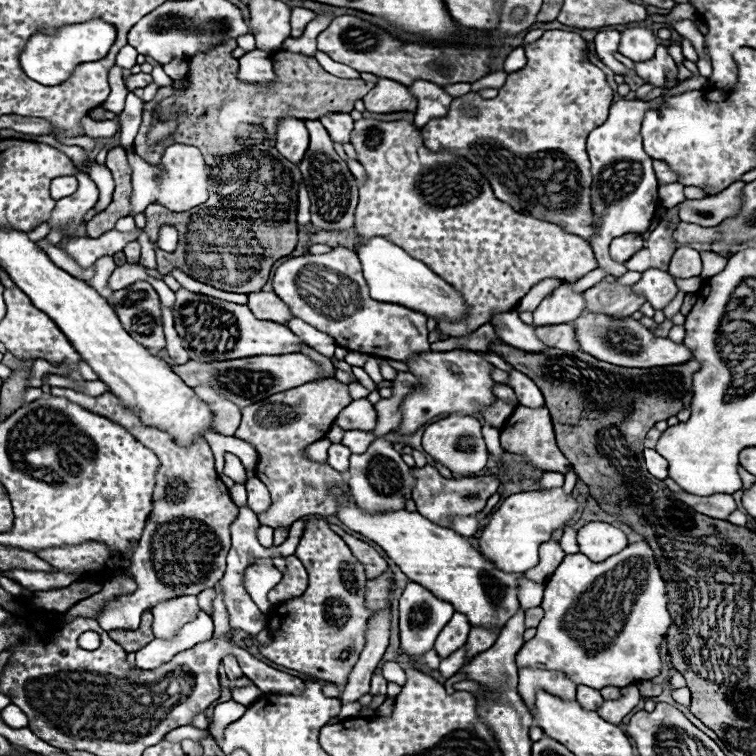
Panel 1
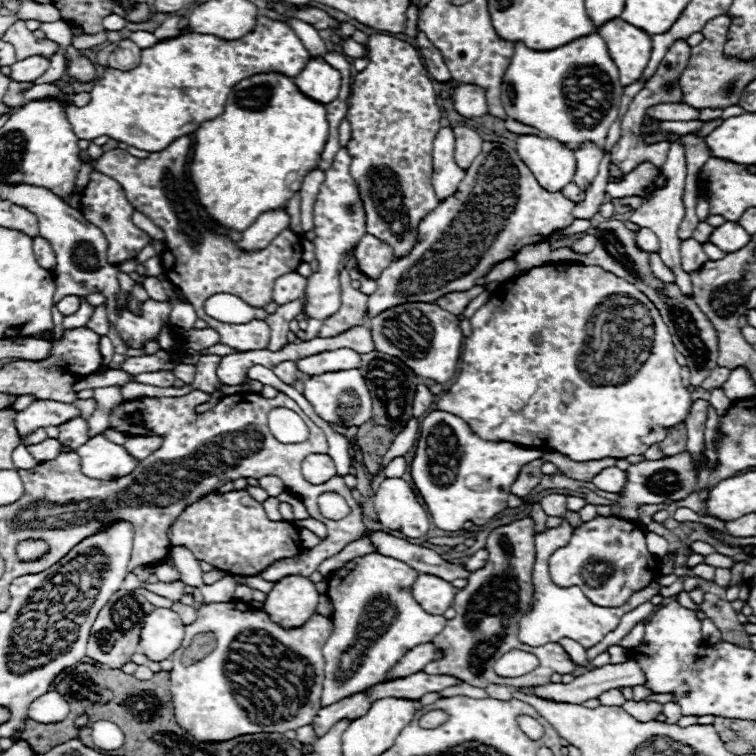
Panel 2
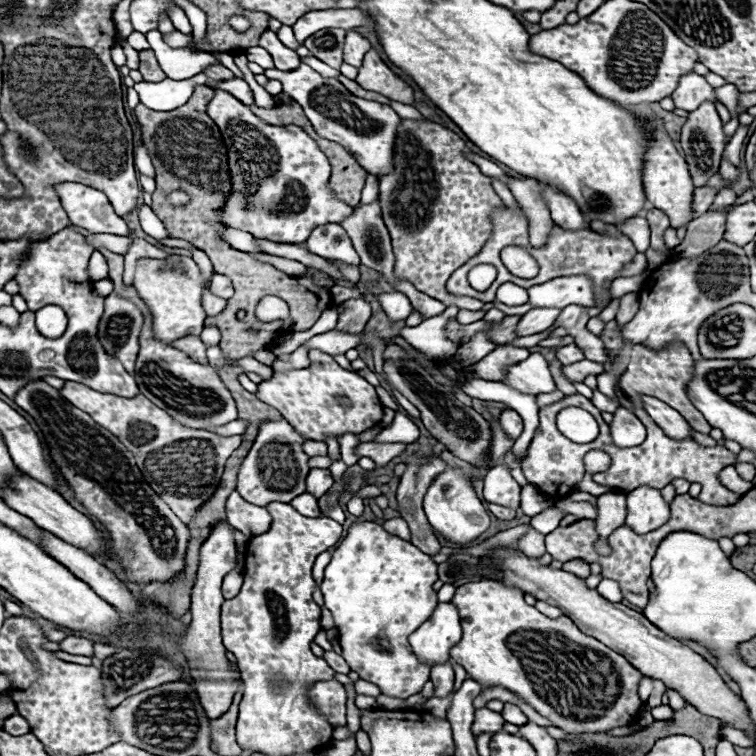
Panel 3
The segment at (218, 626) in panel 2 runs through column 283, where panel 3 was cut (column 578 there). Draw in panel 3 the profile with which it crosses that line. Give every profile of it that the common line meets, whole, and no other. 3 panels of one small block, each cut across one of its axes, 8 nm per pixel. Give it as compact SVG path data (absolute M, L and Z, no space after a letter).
M480 580L458 586L452 604L460 614L462 640L450 650L450 656L454 662L464 666L472 680L482 682L484 688L500 686L518 694L524 702L534 706L538 714L568 734L608 732L612 728L630 726L636 722L638 712L644 706L638 696L638 684L644 674L640 674L640 670L636 670L618 652L610 650L596 638L582 634L568 616L548 618L524 602L524 592L520 592L520 588L510 588L496 580Z

